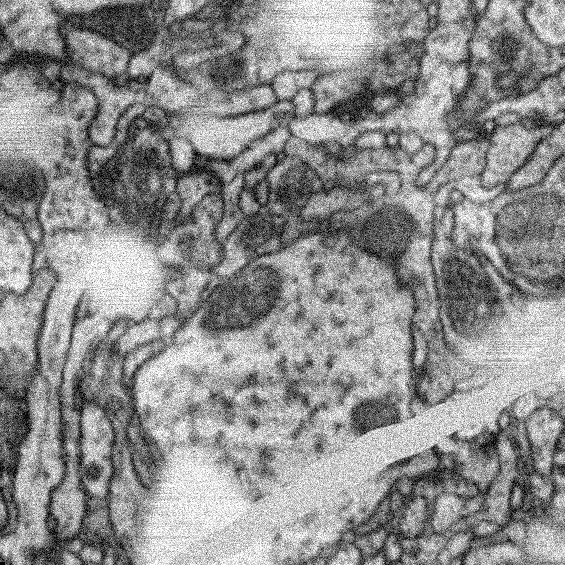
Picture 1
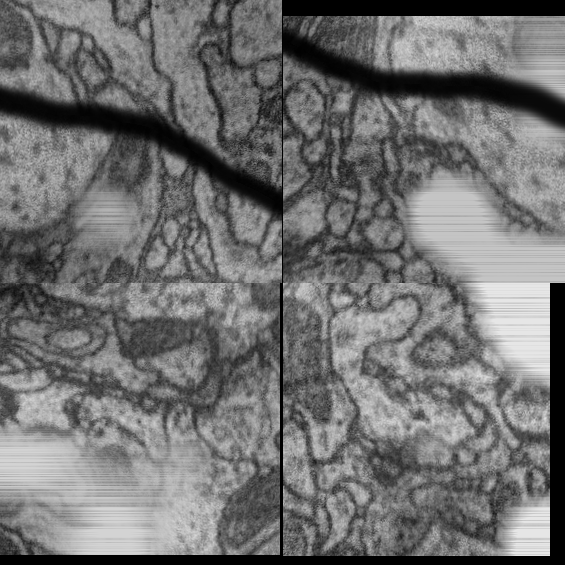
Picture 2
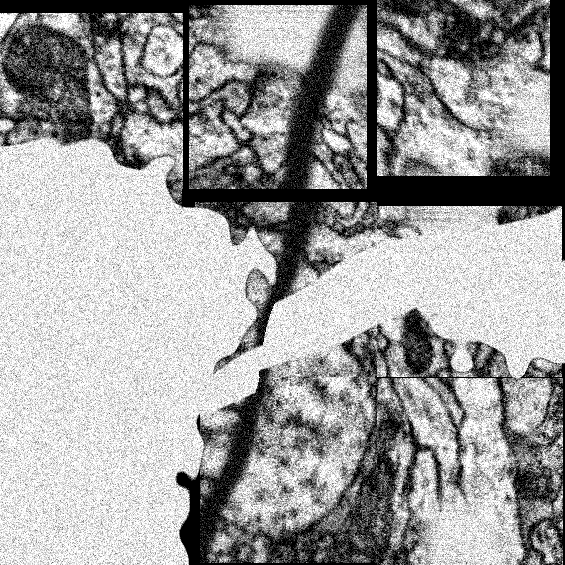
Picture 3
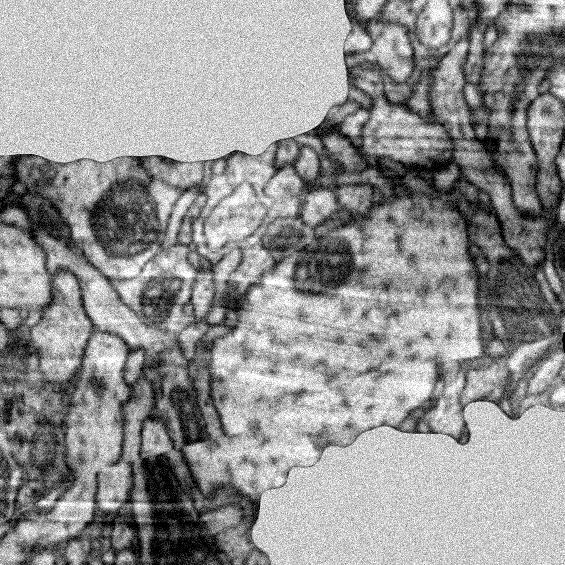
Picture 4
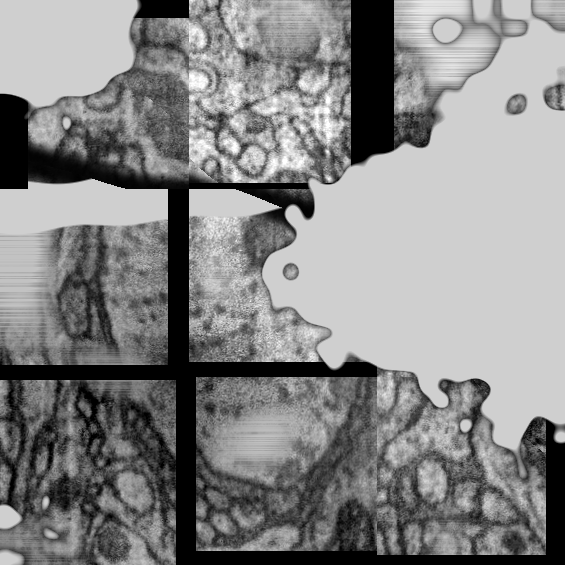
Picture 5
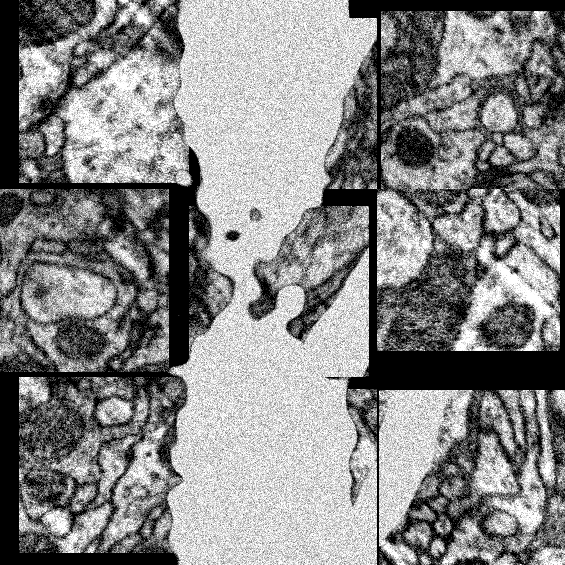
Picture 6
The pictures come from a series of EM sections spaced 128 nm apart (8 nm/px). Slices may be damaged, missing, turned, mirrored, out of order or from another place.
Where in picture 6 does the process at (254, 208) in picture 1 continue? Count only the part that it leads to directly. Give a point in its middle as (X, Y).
(57, 521)

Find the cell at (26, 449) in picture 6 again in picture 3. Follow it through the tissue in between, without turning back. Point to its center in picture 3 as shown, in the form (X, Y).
(283, 101)

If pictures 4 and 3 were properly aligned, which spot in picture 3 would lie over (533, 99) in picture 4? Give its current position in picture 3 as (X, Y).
(54, 113)

